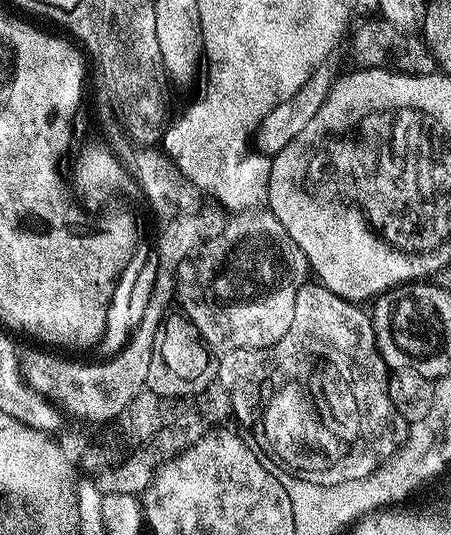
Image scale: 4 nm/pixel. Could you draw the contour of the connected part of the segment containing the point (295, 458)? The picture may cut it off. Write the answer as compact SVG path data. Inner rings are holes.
M302 283L297 292L291 297L291 311L287 316L285 333L283 338L275 342L269 348L240 348L224 353L217 364L216 379L227 390L229 401L233 407L235 420L241 423L240 431L244 439L248 441L254 452L262 460L268 462L278 473L286 472L286 477L303 482L315 482L315 486L339 486L339 482L355 482L365 480L372 476L382 466L396 457L399 449L407 442L409 437L409 423L396 412L388 397L388 384L391 377L391 369L385 359L377 351L377 335L373 329L373 318L364 307L356 303L341 300L338 296L327 291L321 283ZM321 348L321 388L317 388L317 351Z

